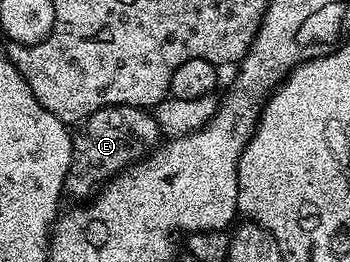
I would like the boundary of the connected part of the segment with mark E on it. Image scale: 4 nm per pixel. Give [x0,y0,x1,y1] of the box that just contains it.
[65,106,163,198]

